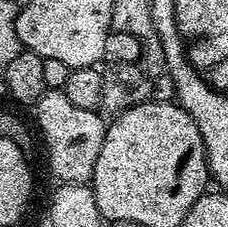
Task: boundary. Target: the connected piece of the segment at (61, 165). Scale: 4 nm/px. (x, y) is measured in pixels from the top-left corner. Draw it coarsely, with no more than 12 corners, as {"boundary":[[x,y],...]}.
{"boundary":[[64,90],[35,103],[49,168],[66,184],[93,179],[106,121]]}

